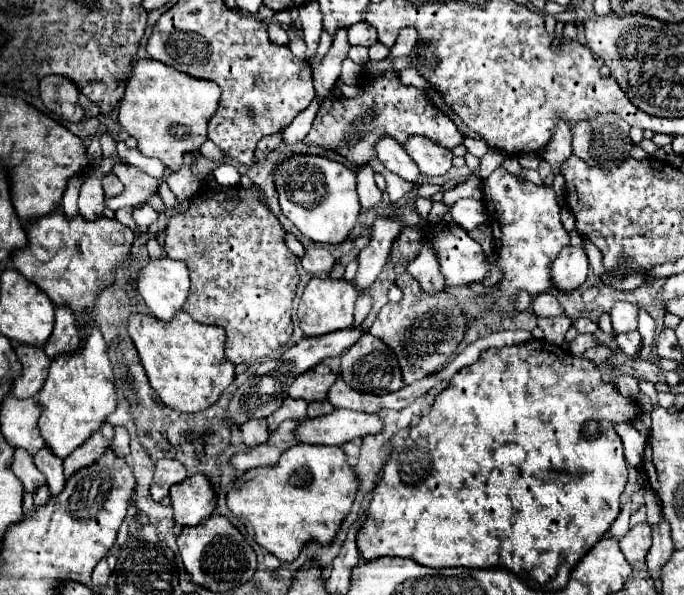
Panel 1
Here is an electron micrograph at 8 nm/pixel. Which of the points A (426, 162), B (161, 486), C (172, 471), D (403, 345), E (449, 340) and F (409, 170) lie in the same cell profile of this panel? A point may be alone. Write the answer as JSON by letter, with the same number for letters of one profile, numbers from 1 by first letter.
{"A":1,"B":2,"C":2,"D":3,"E":3,"F":4}

